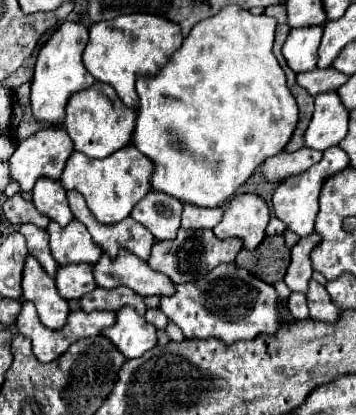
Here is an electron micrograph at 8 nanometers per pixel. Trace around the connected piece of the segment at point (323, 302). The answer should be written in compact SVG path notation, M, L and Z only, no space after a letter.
M310 281L310 291L308 291L308 307L310 307L310 317L316 321L338 321L340 317L340 309L332 303L332 299L328 297L326 287L322 287L316 281Z

